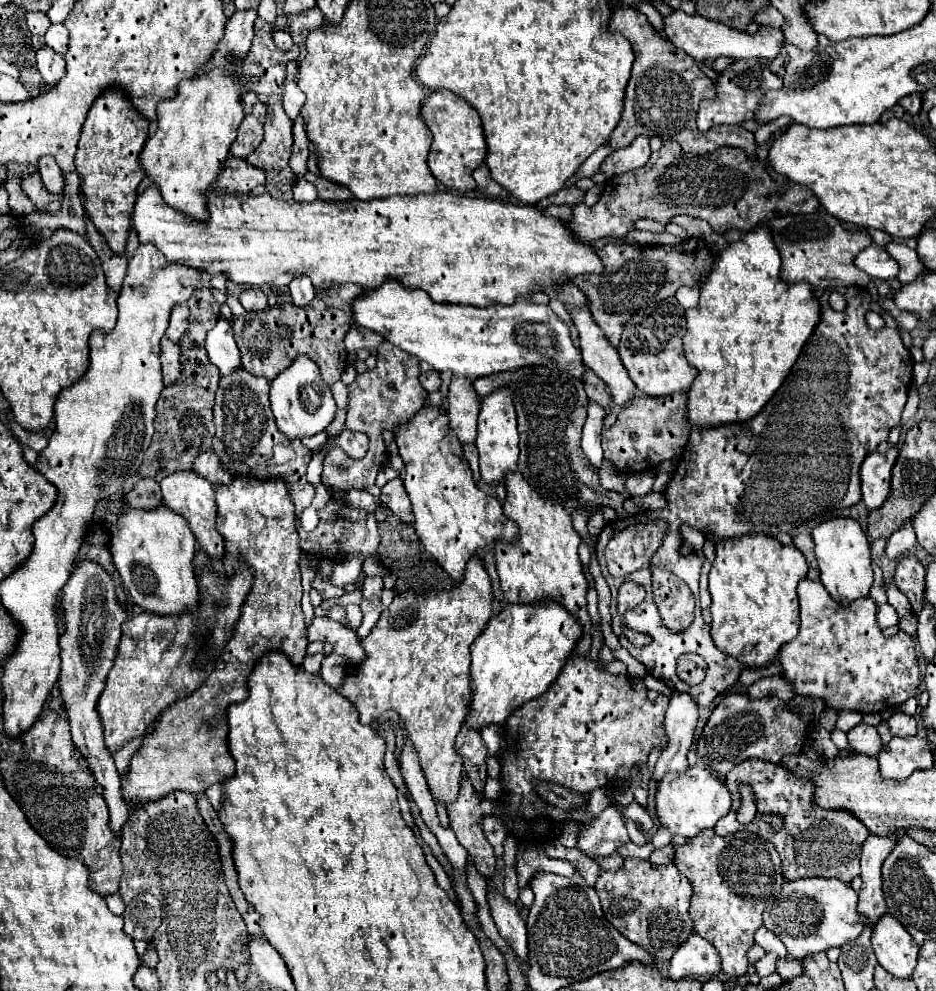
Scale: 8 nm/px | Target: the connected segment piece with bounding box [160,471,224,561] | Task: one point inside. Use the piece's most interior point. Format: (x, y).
(185, 493)

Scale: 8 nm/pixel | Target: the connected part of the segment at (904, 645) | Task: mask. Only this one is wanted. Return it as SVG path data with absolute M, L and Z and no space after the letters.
M802 579L798 585L798 597L800 597L800 631L798 635L780 647L780 665L782 675L790 685L794 685L794 693L802 697L818 697L826 703L822 713L822 725L824 729L832 731L838 719L838 713L842 709L858 711L858 713L880 713L884 709L890 709L894 705L904 703L910 697L918 695L920 685L920 667L918 667L918 655L916 645L910 635L896 633L896 637L884 637L882 629L876 621L876 603L870 597L862 597L858 601L852 601L848 607L840 607L830 593L826 593L824 585L820 581Z

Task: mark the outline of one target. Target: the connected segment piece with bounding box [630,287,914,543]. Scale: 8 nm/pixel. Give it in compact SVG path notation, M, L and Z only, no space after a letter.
M838 287L836 289L840 295L844 295L844 299L848 301L846 309L844 311L834 311L828 303L828 295L830 291L824 291L824 295L820 297L820 323L816 325L812 337L806 341L798 361L794 363L790 375L786 377L786 381L782 383L782 387L776 391L776 395L764 405L764 409L752 417L750 421L744 421L744 423L732 423L732 425L722 425L722 427L716 427L716 429L702 429L702 431L694 431L690 435L690 441L682 453L682 459L678 463L678 469L674 471L664 495L666 495L666 509L660 509L660 511L644 511L644 513L638 513L634 517L630 517L632 523L636 523L636 519L666 519L670 523L676 523L676 519L680 523L688 523L692 525L694 529L698 531L706 531L708 539L712 539L712 543L720 541L720 539L734 539L734 537L740 537L740 535L748 535L748 533L766 533L766 535L778 535L778 533L792 533L796 527L800 525L806 525L814 519L820 519L824 515L828 515L830 511L834 509L844 509L844 507L852 507L860 501L860 477L858 477L858 471L860 471L860 465L864 461L864 457L868 453L872 453L882 441L888 439L888 433L890 429L900 421L900 415L902 415L902 409L906 405L906 399L908 399L908 387L912 383L912 357L910 357L910 351L904 347L902 343L902 337L898 333L898 325L894 319L886 319L886 327L882 331L872 331L868 325L866 325L866 311L878 311L882 317L888 317L888 313L876 303L872 301L872 297L866 293L866 291L856 291L848 297L848 289L846 287Z

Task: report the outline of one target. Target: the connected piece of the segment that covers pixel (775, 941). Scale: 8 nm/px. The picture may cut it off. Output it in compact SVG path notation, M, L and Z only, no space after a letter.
M762 927L762 929L758 929L758 931L754 933L754 941L756 941L762 949L766 949L766 951L776 953L778 957L786 957L786 947L784 947L782 941L780 941L774 933L770 933L766 927Z

